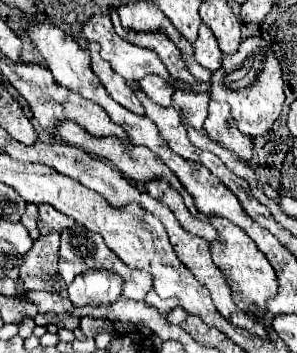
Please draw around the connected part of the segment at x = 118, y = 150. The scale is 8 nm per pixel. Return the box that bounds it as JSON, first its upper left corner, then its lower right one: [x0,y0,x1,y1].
[56,121,208,219]

